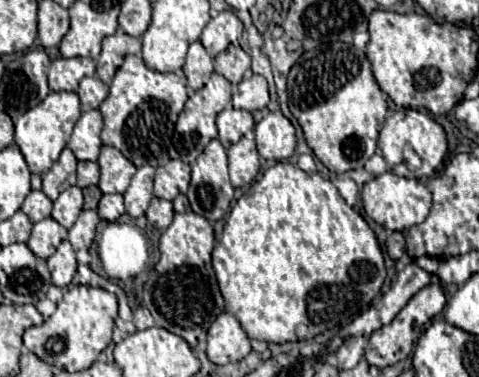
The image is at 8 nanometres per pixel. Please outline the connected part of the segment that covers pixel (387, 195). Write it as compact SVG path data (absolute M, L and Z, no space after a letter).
M382 173L364 185L362 205L364 205L366 215L372 217L384 229L404 231L412 225L422 223L428 217L428 211L432 205L432 195L426 189L426 185L420 183L418 179L404 179L394 173Z

